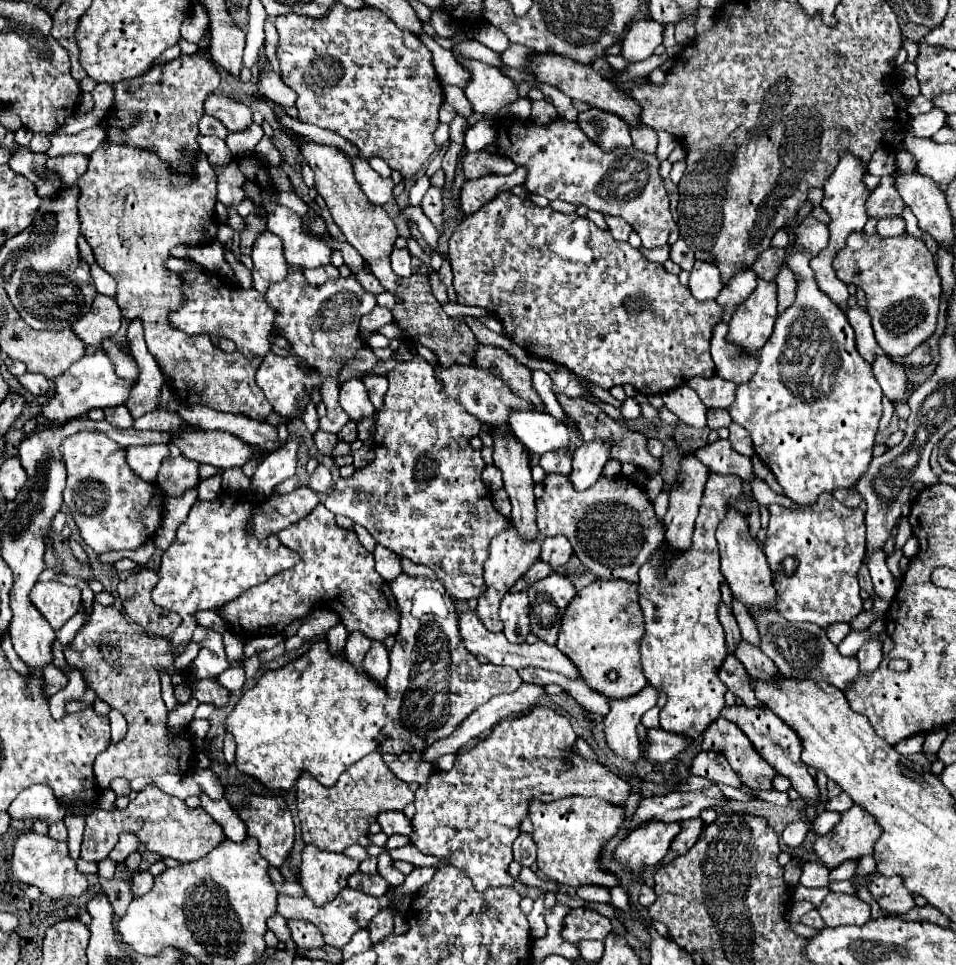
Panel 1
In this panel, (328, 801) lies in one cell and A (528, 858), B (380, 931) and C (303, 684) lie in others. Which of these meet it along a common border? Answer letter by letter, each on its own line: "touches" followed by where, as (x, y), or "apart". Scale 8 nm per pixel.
A: apart
B: apart
C: touches (337, 779)

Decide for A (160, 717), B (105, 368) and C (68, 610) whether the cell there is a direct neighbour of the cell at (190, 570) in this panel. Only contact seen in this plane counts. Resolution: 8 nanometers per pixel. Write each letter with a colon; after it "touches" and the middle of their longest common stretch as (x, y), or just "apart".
A: touches (176, 646)
B: apart
C: apart

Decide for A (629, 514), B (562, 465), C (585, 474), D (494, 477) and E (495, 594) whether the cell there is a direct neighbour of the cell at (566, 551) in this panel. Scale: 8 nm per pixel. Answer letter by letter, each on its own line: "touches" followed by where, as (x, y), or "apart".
A: touches (566, 539)
B: apart
C: apart
D: apart
E: touches (540, 548)

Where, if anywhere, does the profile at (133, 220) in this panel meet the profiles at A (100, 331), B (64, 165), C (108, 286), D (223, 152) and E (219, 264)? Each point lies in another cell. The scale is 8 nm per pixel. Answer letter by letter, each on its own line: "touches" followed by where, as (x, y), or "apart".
A: touches (118, 306)
B: touches (84, 172)
C: touches (108, 275)
D: touches (206, 158)
E: touches (189, 245)

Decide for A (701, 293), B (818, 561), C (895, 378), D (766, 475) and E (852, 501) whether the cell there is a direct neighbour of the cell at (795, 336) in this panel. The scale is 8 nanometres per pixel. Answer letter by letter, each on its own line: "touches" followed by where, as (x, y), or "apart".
A: apart
B: touches (814, 501)
C: touches (876, 379)
D: touches (772, 472)
E: touches (842, 488)

